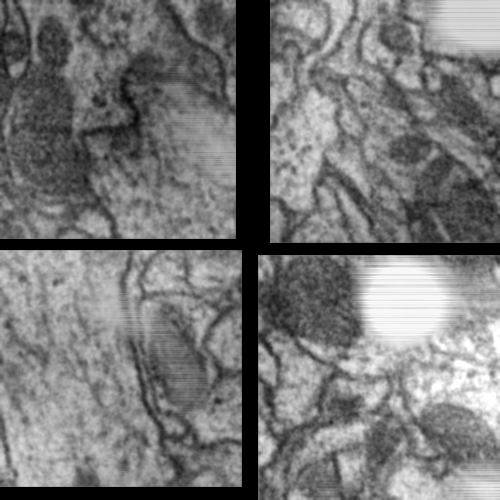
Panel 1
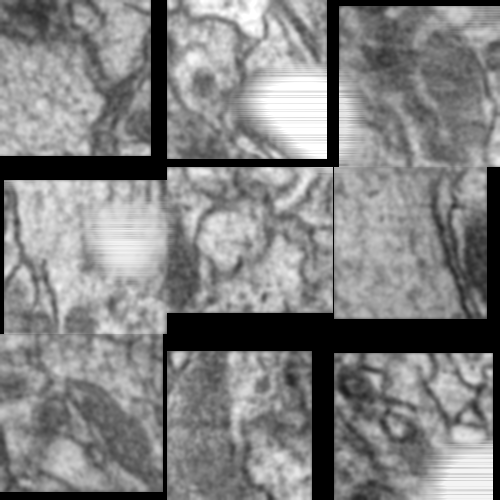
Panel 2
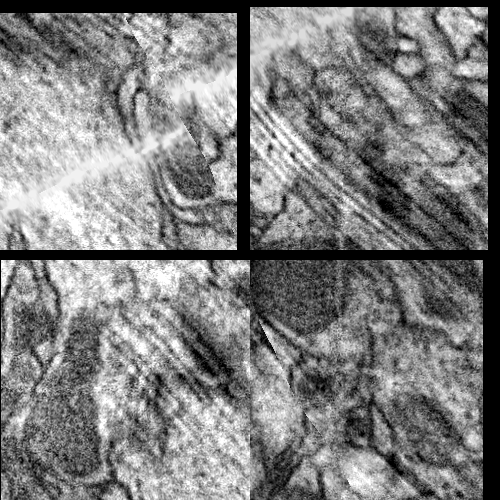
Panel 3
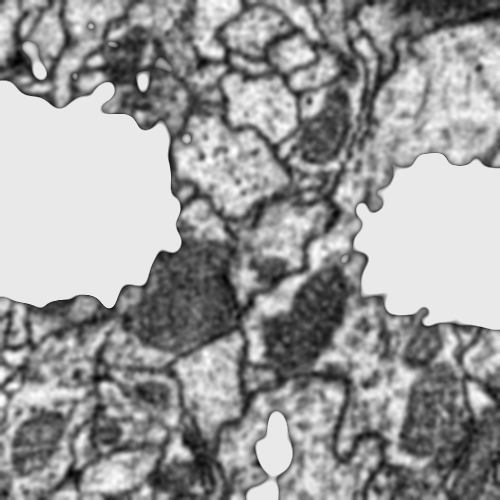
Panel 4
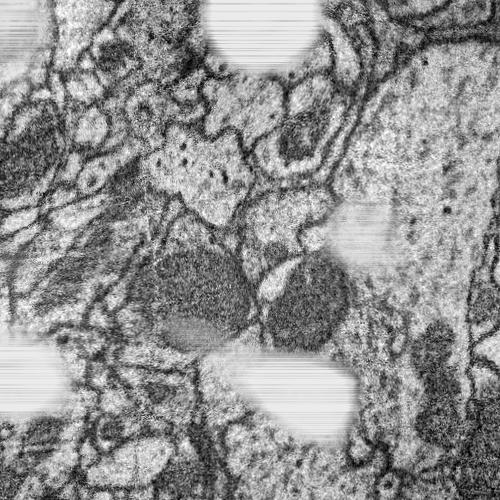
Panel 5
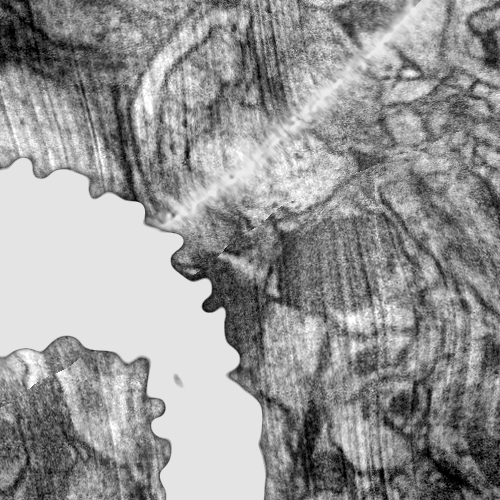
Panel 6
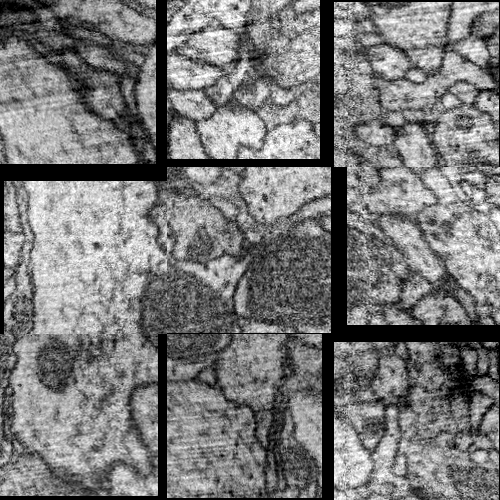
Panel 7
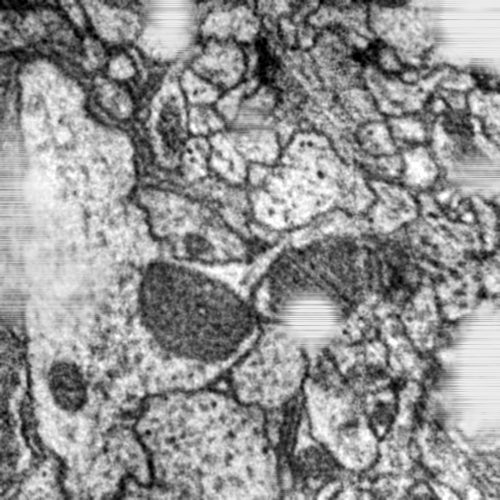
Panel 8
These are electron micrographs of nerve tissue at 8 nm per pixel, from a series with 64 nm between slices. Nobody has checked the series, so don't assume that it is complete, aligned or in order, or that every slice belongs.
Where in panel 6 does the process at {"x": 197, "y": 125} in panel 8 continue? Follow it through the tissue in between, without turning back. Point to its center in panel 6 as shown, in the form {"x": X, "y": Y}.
{"x": 191, "y": 125}

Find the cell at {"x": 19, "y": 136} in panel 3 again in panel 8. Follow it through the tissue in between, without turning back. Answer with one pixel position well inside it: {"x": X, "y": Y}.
{"x": 114, "y": 323}

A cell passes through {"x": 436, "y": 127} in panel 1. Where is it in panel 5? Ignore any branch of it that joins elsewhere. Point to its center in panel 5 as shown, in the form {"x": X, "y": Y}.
{"x": 60, "y": 197}

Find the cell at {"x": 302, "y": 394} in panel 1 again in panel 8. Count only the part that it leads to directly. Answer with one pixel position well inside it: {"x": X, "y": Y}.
{"x": 273, "y": 374}

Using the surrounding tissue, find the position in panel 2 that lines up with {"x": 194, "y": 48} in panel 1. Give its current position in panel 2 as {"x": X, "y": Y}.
{"x": 190, "y": 117}

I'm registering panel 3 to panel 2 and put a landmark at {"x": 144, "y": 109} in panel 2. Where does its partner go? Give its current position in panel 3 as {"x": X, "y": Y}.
{"x": 303, "y": 489}

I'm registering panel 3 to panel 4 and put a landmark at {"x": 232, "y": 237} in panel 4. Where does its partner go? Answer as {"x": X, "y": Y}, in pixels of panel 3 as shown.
{"x": 265, "y": 234}

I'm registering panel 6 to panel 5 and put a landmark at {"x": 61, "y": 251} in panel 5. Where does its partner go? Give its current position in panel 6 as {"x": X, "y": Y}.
{"x": 451, "y": 194}

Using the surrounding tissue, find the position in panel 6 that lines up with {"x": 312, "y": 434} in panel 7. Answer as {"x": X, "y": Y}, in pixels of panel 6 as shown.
{"x": 347, "y": 432}

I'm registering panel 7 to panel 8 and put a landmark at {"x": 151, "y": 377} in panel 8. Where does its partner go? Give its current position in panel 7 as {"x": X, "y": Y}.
{"x": 140, "y": 371}

